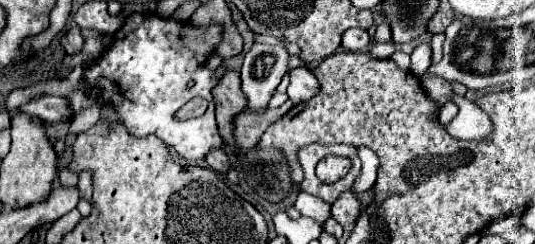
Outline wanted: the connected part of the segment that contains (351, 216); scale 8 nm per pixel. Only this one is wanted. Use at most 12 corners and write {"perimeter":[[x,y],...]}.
{"perimeter":[[351,192],[333,202],[331,216],[345,228],[355,224],[363,206]]}

